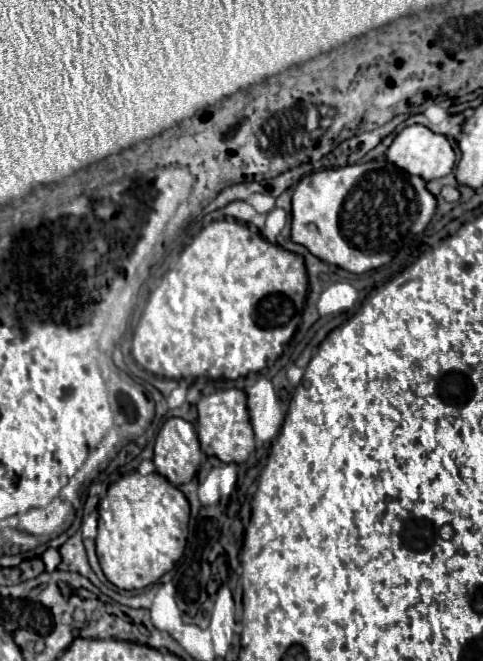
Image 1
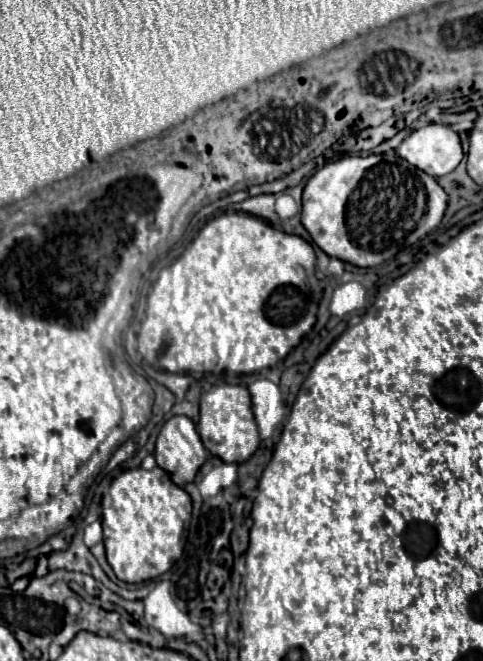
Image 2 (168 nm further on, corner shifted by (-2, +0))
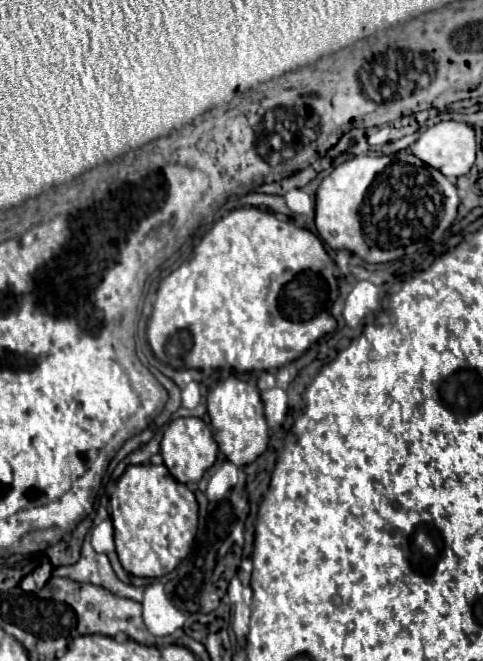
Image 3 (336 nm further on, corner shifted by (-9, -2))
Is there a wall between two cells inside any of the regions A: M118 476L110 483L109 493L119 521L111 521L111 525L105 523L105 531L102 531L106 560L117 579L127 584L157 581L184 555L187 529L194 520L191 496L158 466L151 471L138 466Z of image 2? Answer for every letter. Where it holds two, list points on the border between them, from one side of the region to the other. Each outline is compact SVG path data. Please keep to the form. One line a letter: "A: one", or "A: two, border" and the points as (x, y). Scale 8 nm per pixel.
A: one

